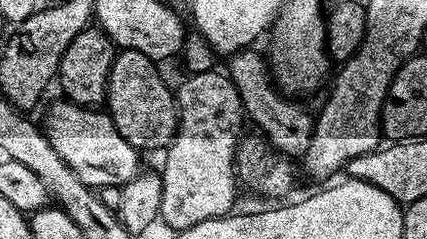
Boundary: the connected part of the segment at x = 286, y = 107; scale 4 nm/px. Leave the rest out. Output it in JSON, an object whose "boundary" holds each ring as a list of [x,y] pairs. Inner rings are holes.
{"boundary":[[[252,48],[242,49],[240,53],[232,54],[228,58],[227,75],[239,91],[244,116],[248,120],[249,117],[253,120],[253,125],[257,128],[254,130],[268,141],[271,148],[282,153],[284,157],[300,159],[305,156],[305,149],[309,146],[313,134],[313,121],[301,117],[300,107],[293,102],[296,100],[290,99],[284,92],[275,88],[275,81],[266,58],[253,52]]]}

